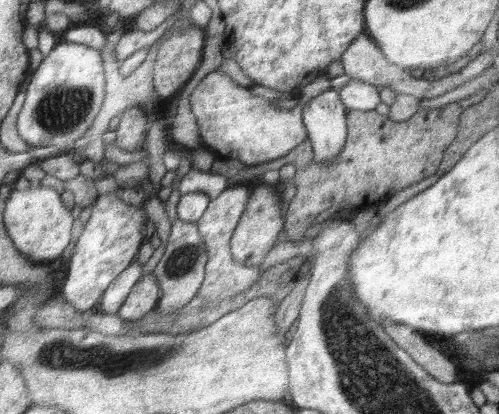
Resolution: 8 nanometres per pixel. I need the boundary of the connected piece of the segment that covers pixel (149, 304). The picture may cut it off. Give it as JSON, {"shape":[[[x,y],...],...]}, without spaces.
{"shape":[[[147,274],[135,286],[119,314],[126,321],[141,320],[159,308],[163,295],[164,290],[158,275]]]}

